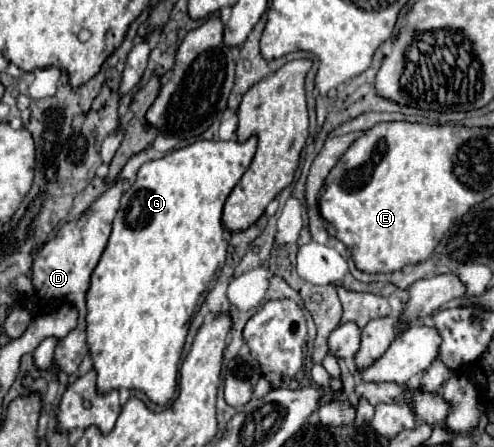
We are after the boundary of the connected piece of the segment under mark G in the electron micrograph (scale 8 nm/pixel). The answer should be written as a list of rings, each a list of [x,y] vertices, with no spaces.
[[[254,135],[244,143],[198,139],[188,147],[144,163],[136,183],[122,195],[110,241],[92,273],[90,289],[86,293],[88,347],[98,373],[98,391],[104,393],[122,387],[140,389],[160,405],[174,397],[178,365],[190,321],[224,267],[228,251],[222,225],[224,201],[248,169],[256,143],[258,139]]]

